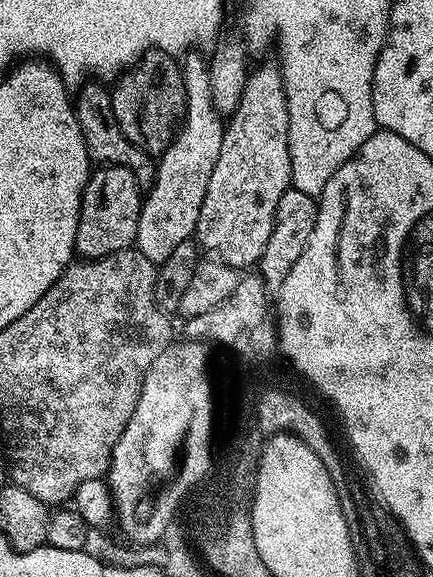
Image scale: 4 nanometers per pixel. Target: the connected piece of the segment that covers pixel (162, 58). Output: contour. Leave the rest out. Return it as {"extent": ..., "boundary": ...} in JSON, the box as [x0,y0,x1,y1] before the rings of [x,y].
{"extent":[111,51,185,157],"boundary":[[[148,51],[112,84],[111,94],[119,129],[127,133],[136,147],[143,149],[151,157],[160,157],[173,142],[173,136],[177,134],[177,128],[185,114],[185,77],[182,64],[166,52]]]}

